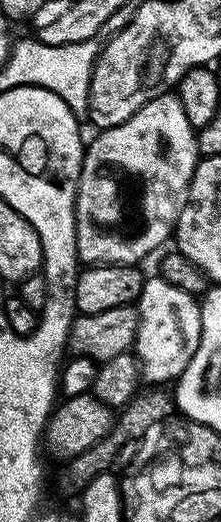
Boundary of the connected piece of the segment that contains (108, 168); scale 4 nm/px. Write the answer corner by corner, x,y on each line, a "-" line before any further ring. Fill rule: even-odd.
166,93
147,101
147,105
127,117
123,125
115,125
106,131
98,130
96,134
84,148
74,201
77,258
85,265
137,265
156,247
163,246
168,235
170,238
174,234
177,214
181,211
193,170
199,162
198,132
187,119
178,96

